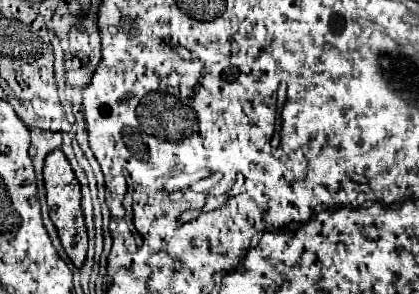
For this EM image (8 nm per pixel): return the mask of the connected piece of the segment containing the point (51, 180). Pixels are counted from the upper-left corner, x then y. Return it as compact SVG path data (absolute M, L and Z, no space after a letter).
M53 149L47 155L45 167L43 167L43 179L45 179L45 189L47 189L49 217L51 217L53 225L57 227L65 253L69 255L69 259L73 261L75 267L81 267L87 257L87 227L85 227L85 219L83 219L83 211L81 211L81 187L61 149Z

